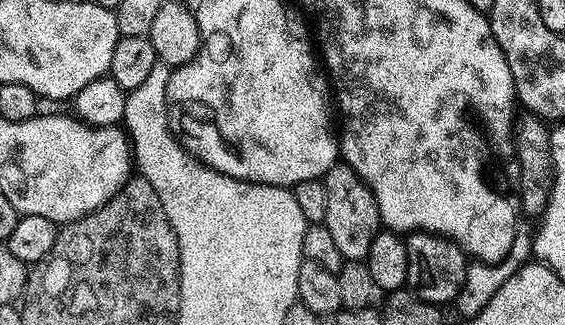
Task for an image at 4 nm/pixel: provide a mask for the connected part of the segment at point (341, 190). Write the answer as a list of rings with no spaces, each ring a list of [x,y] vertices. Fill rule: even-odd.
[[[336,162],[323,177],[325,186],[325,218],[323,225],[333,234],[333,243],[341,250],[344,261],[366,261],[369,246],[373,246],[373,238],[381,231],[381,221],[377,202],[373,194],[350,166]]]

